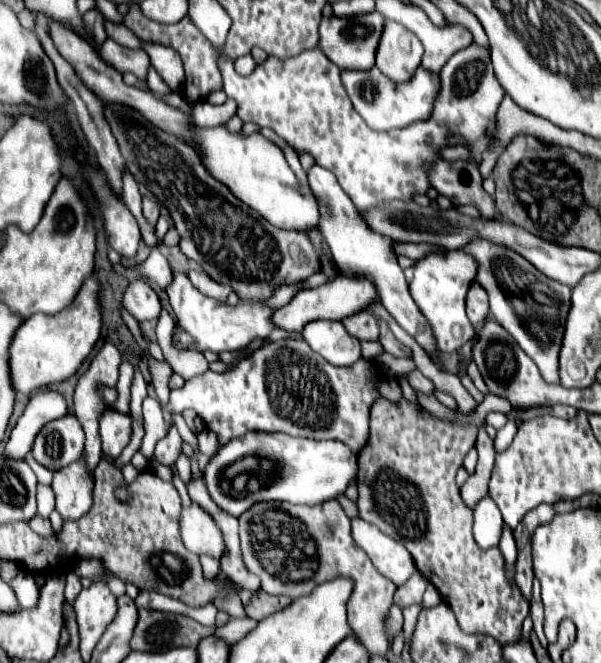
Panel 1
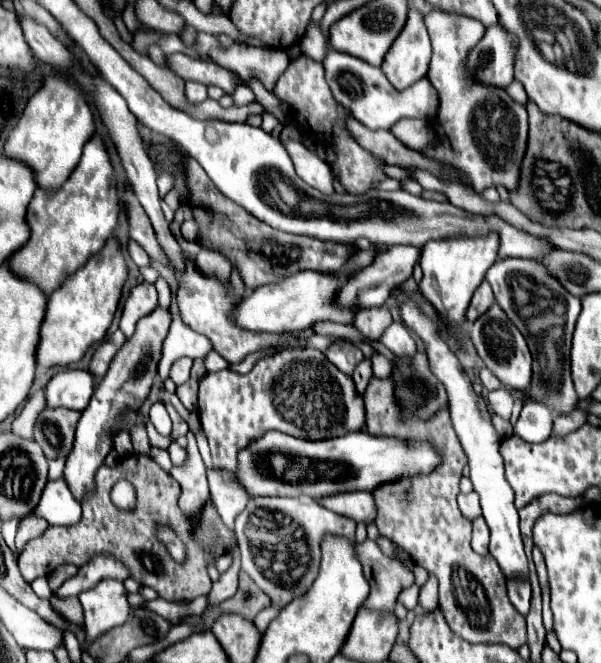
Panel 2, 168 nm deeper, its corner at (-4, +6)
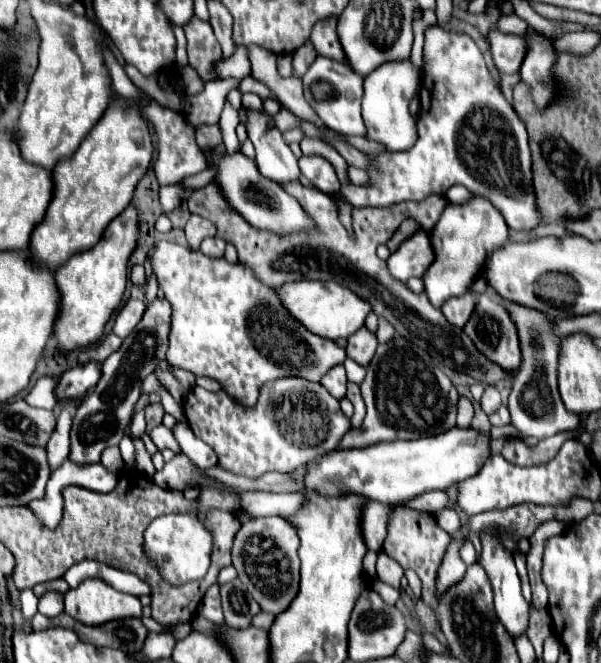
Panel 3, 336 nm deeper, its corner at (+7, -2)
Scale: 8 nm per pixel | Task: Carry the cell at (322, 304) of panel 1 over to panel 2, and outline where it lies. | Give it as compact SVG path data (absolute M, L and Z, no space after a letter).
M390 246L386 252L380 252L370 266L366 266L364 270L356 272L346 280L344 292L340 292L340 300L348 300L348 304L356 300L356 304L360 302L360 308L382 306L390 296L390 290L412 276L412 270L420 260L420 252L422 250L416 246Z

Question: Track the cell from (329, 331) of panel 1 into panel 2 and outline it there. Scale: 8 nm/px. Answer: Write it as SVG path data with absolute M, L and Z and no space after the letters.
M338 342L338 344L332 344L326 352L328 360L340 370L344 372L346 376L352 376L354 368L364 360L364 354L352 346L352 344L346 344L346 342Z

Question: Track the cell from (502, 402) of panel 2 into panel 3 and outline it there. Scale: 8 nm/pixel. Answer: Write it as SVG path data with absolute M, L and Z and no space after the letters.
M487 386L487 388L485 388L485 394L483 394L483 398L481 398L481 408L483 408L483 412L485 412L487 416L491 416L491 414L495 414L495 412L499 410L501 404L503 404L503 402L501 402L499 392L497 392L493 386Z

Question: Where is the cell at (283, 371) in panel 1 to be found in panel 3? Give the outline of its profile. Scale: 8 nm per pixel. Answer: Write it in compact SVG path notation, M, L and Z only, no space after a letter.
M299 376L263 384L253 408L233 404L225 392L209 392L193 386L193 392L189 390L183 402L183 412L195 436L215 450L219 468L253 480L271 470L293 472L325 452L335 450L351 428L351 420L341 412L339 400L333 400L321 382L301 380Z

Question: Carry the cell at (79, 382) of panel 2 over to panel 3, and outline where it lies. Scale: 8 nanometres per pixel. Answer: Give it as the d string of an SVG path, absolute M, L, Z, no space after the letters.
M87 362L87 364L79 364L75 368L69 368L55 382L57 402L61 404L67 400L75 400L75 398L85 396L89 392L89 388L93 388L97 384L99 376L101 376L99 362Z

